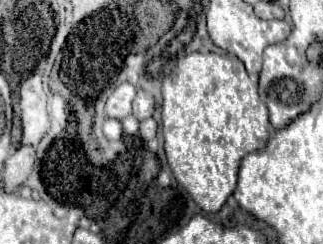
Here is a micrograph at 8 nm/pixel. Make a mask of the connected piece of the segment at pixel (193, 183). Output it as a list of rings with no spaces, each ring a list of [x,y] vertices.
[[[211,41],[215,49],[193,51],[181,57],[171,73],[171,79],[165,79],[161,85],[163,93],[163,137],[165,137],[165,153],[167,163],[173,171],[177,183],[187,189],[193,201],[207,213],[217,213],[227,197],[233,193],[233,179],[237,179],[241,159],[247,153],[263,149],[267,137],[271,135],[269,113],[263,101],[259,99],[259,73],[247,73],[245,65],[225,51],[219,49]]]

